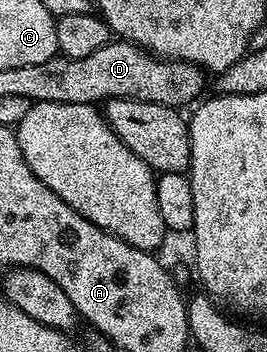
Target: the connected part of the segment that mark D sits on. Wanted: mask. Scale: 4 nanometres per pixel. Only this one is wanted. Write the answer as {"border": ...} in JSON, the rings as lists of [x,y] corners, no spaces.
{"border":[[[119,39],[102,46],[94,55],[82,59],[54,56],[46,63],[34,63],[18,70],[18,92],[32,103],[61,101],[62,103],[104,103],[114,97],[125,97],[159,105],[191,106],[201,96],[205,74],[185,61],[167,61],[139,45],[129,45]]]}

